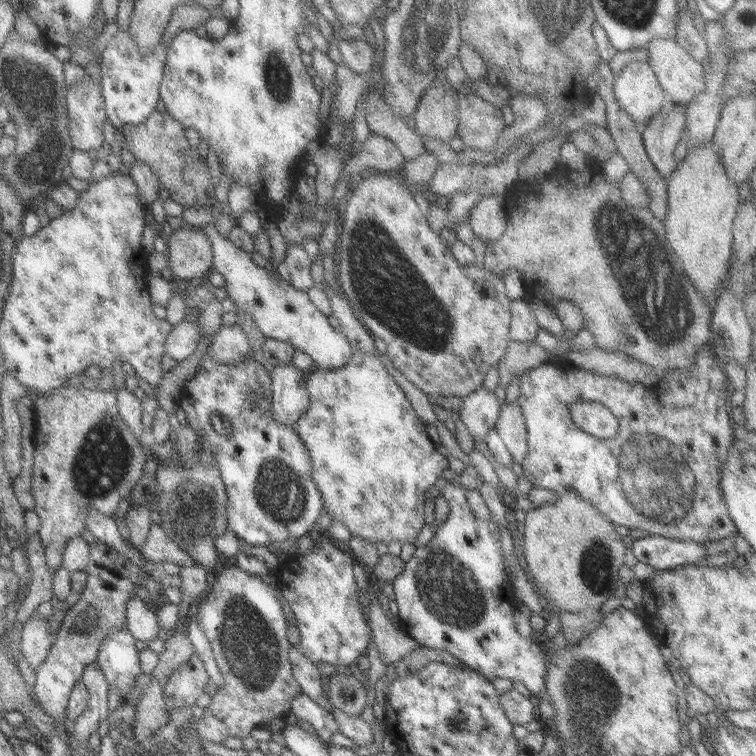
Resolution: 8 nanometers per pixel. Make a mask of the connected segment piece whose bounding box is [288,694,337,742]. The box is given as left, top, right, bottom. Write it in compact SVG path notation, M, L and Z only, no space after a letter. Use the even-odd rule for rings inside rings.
M299 694L290 702L289 713L293 714L295 720L306 722L317 733L317 736L329 742L331 734L337 730L331 712L323 710L316 702L308 696Z

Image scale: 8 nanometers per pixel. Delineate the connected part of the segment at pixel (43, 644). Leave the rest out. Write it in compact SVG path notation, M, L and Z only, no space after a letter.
M33 612L20 627L20 656L23 656L31 670L35 670L45 660L53 640L46 621L47 617Z

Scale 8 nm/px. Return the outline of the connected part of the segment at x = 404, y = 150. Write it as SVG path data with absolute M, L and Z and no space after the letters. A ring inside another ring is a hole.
M372 89L363 101L361 104L359 100L356 107L362 108L370 135L381 135L390 140L405 161L427 151L420 136L408 128L403 120L395 117L387 104L384 104L379 89Z

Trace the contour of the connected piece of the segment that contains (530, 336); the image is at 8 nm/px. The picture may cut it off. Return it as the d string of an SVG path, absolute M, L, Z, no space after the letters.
M525 299L512 300L510 304L510 324L508 336L512 342L534 341L540 328Z

